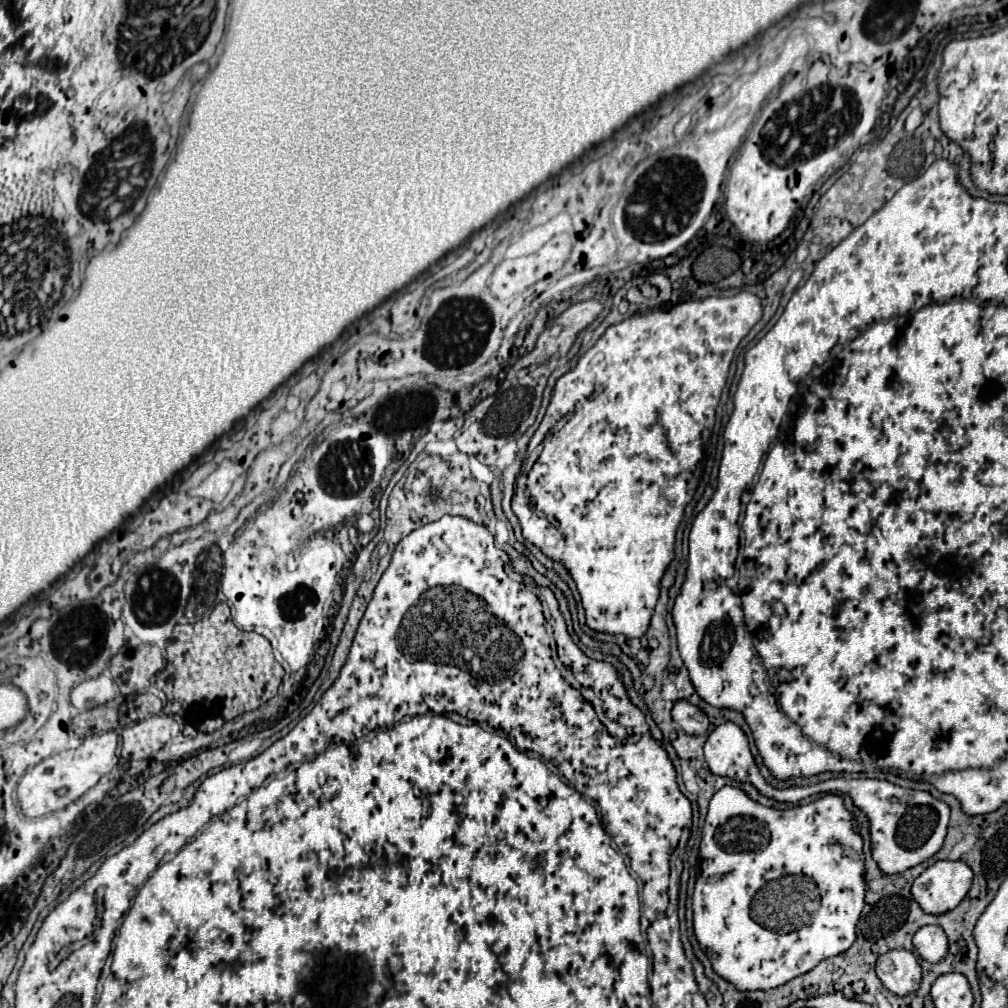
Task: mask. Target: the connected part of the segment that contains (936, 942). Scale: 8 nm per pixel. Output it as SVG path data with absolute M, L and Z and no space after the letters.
M926 925L914 933L914 949L928 963L938 963L948 953L948 939L936 925Z

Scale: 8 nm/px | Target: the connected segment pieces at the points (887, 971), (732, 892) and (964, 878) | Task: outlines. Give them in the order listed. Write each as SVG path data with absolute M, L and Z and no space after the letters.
M894 949L878 957L876 975L894 995L910 995L920 987L922 967L912 951Z
M722 787L714 797L710 799L704 831L702 831L702 843L700 843L700 877L696 879L696 889L692 895L692 909L694 909L694 933L700 943L700 947L706 951L710 965L716 975L732 983L738 991L766 991L774 989L778 985L788 983L790 979L814 969L820 961L828 957L836 957L844 953L856 939L856 921L864 907L864 853L862 853L862 837L854 831L854 817L846 811L842 799L838 795L824 795L818 801L812 801L808 805L798 805L794 809L776 811L764 805L758 805L752 801L742 789L738 787Z
M936 861L914 879L910 891L926 913L942 915L966 897L970 885L972 869L964 861Z

